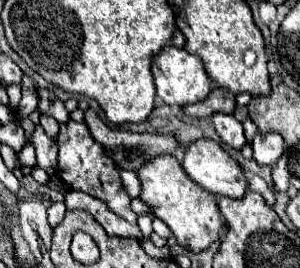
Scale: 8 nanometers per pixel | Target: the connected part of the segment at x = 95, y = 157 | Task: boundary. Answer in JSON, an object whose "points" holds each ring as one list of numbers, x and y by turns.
{"points":[[73,120,63,122,57,134,57,146,59,146,57,170,71,190,79,190,103,200,111,210,115,210,115,214,123,216,131,224,137,224,137,214,131,210,131,198,121,182,115,160,105,152,105,148,99,142,93,140,85,122,73,122]]}

